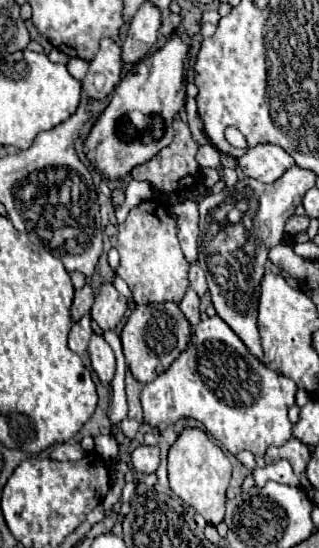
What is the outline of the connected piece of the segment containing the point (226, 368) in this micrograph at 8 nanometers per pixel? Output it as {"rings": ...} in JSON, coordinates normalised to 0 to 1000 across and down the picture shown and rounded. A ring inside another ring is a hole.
{"rings":[[[674,575],[649,586],[630,586],[605,600],[592,633],[536,662],[524,677],[511,677],[448,706],[442,739],[455,750],[455,768],[480,779],[511,783],[524,776],[542,776],[555,765],[592,761],[636,772],[649,790],[693,805],[730,830],[743,830],[749,823],[787,823],[793,830],[824,834],[843,812],[875,816],[912,801],[918,776],[900,761],[900,750],[912,739],[925,739],[925,717],[931,703],[912,692],[831,670],[799,648],[781,644],[781,637],[730,608],[730,600],[693,578]]]}

